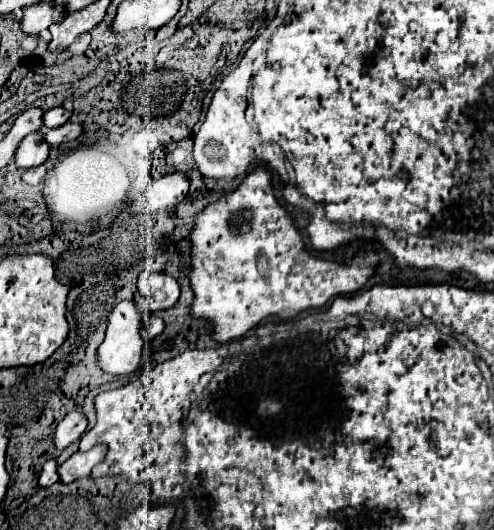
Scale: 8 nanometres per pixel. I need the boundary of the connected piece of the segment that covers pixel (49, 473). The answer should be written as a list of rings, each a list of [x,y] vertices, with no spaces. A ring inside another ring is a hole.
[[[51,457],[51,459],[45,461],[45,465],[43,465],[41,473],[39,473],[39,485],[41,487],[49,487],[49,485],[53,485],[57,481],[59,481],[59,477],[57,477],[57,463]]]

